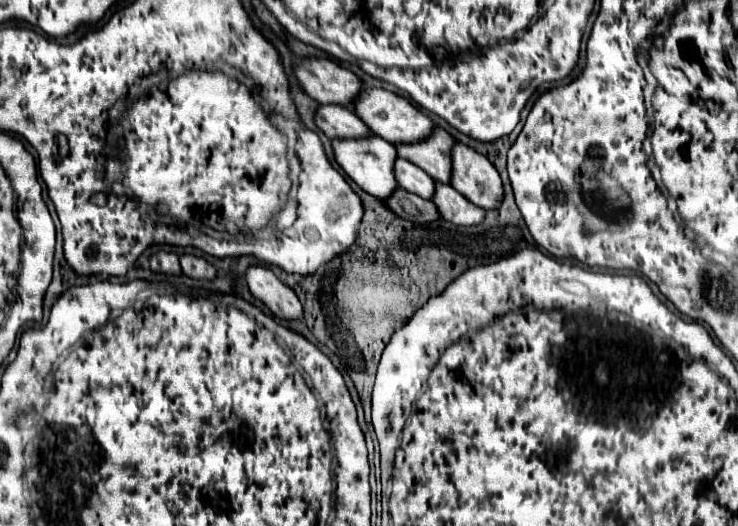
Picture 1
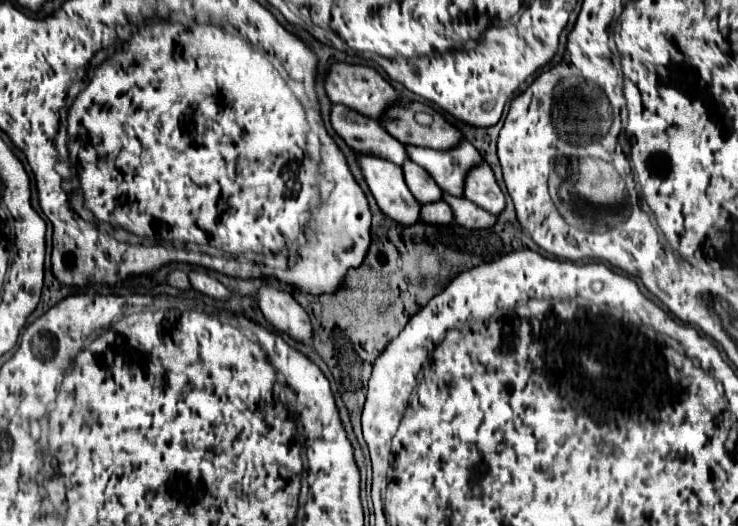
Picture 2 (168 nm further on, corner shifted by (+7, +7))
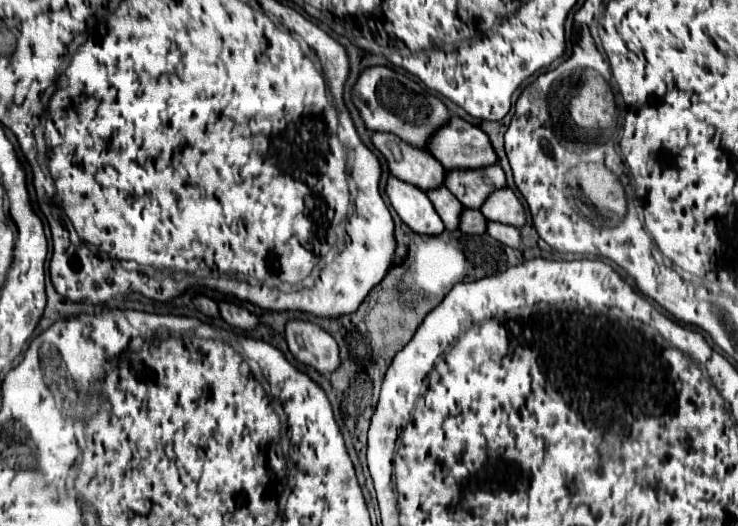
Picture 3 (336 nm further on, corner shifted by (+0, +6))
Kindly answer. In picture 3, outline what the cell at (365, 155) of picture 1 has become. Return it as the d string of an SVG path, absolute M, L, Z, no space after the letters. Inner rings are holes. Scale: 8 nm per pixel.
M390 175L386 185L386 195L394 211L412 231L422 235L440 235L444 231L440 215L430 205L428 195L418 187L398 181L394 175Z

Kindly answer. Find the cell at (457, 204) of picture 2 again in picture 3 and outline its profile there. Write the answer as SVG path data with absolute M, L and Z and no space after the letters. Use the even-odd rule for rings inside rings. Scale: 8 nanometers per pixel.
M488 223L488 235L494 237L496 241L512 247L512 249L520 249L522 247L522 237L518 229L512 229L510 225L502 225L502 223Z

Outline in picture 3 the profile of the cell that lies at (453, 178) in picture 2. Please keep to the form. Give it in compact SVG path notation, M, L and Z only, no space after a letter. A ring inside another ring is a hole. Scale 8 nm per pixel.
M490 165L474 171L450 171L446 187L466 209L480 209L490 193L506 189L506 175L500 165Z

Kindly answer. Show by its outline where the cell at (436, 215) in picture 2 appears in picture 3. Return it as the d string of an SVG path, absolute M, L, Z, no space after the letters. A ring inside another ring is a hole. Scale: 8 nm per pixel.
M464 209L460 215L460 231L470 233L470 235L482 235L486 233L486 217L476 209Z

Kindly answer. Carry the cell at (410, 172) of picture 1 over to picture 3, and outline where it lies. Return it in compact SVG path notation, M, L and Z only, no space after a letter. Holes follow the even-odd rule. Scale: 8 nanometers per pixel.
M442 185L442 189L434 189L434 193L426 193L426 195L430 197L438 215L442 217L446 229L456 231L458 223L460 223L460 215L464 211L464 205L444 185Z

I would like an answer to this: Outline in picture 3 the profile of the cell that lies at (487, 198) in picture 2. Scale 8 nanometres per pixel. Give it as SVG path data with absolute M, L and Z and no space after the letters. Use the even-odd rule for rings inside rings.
M500 189L494 191L486 203L482 205L482 215L488 221L496 221L496 223L504 223L504 225L512 225L516 229L526 225L526 215L524 215L524 207L520 203L520 199L514 195L512 189Z

